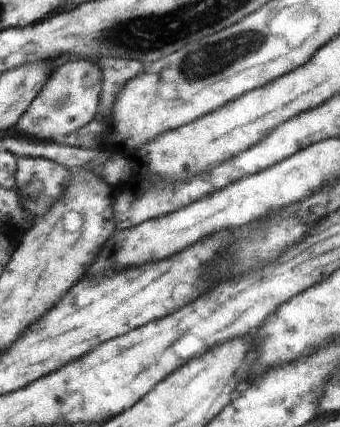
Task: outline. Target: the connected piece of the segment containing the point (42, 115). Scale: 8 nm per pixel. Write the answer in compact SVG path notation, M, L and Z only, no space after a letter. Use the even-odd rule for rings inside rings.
M84 59L66 61L49 76L46 84L33 98L26 112L18 119L16 130L32 136L32 139L52 141L54 135L71 135L86 126L98 110L99 96L102 90L102 71L99 64Z

